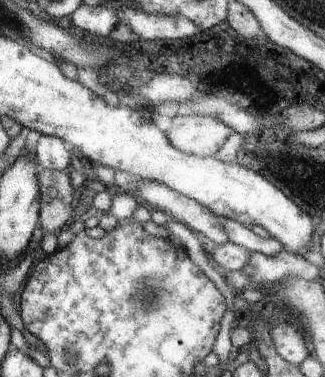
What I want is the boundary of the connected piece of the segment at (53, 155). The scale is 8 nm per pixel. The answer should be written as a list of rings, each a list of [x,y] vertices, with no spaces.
[[[41,135],[35,153],[42,169],[67,171],[71,168],[71,147],[63,139]]]

